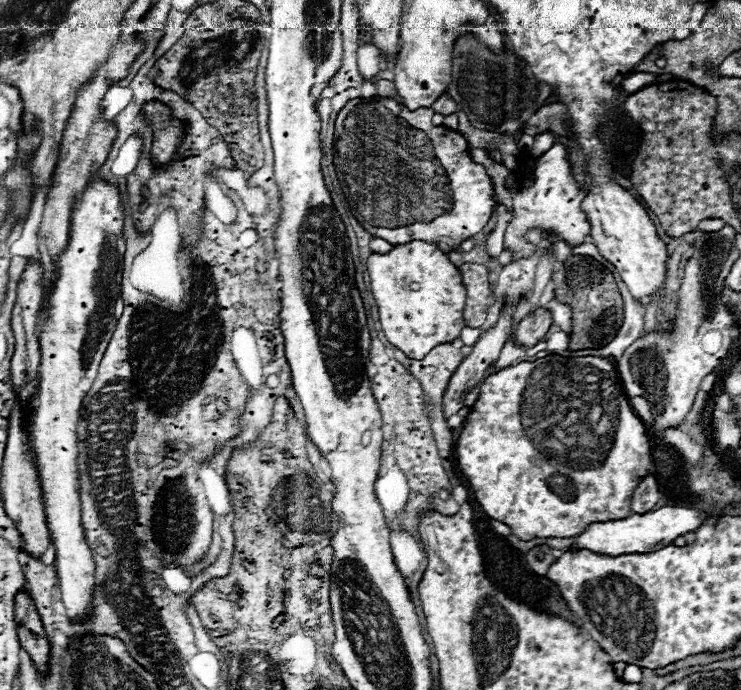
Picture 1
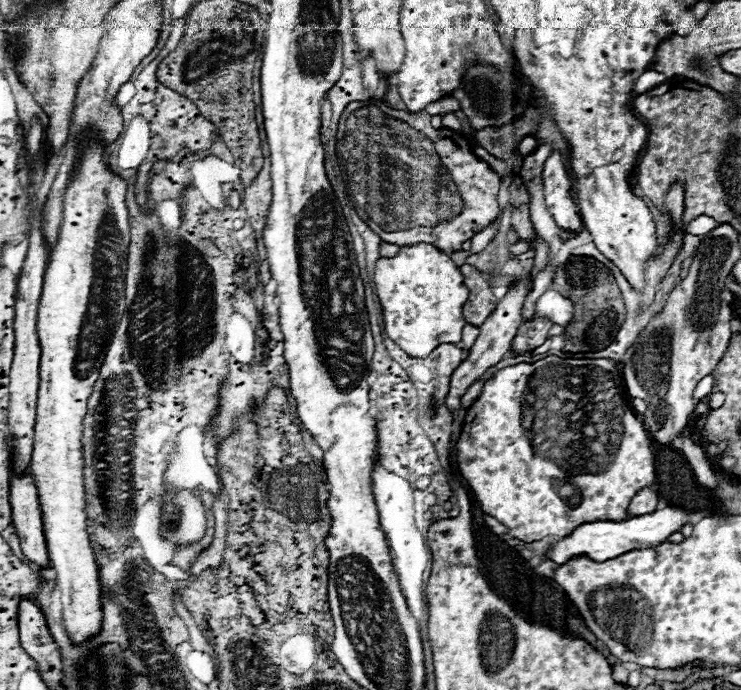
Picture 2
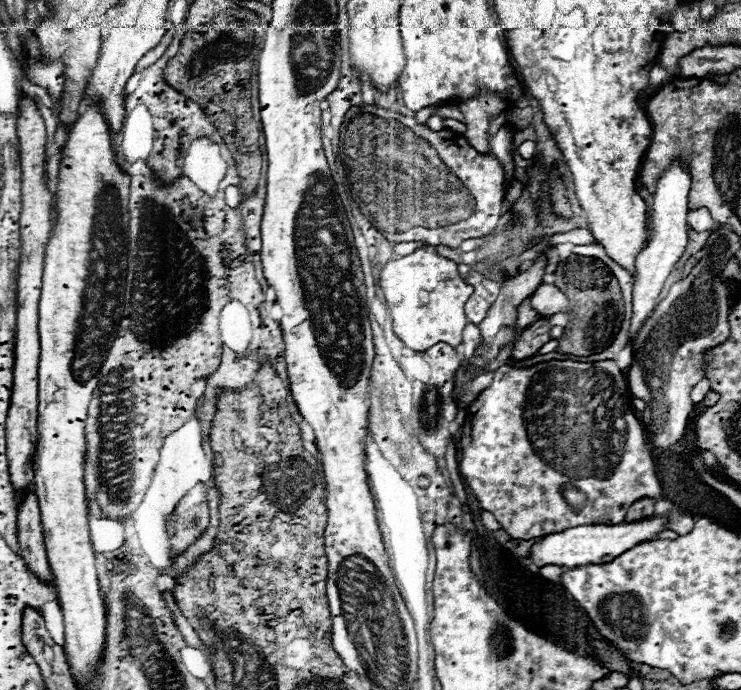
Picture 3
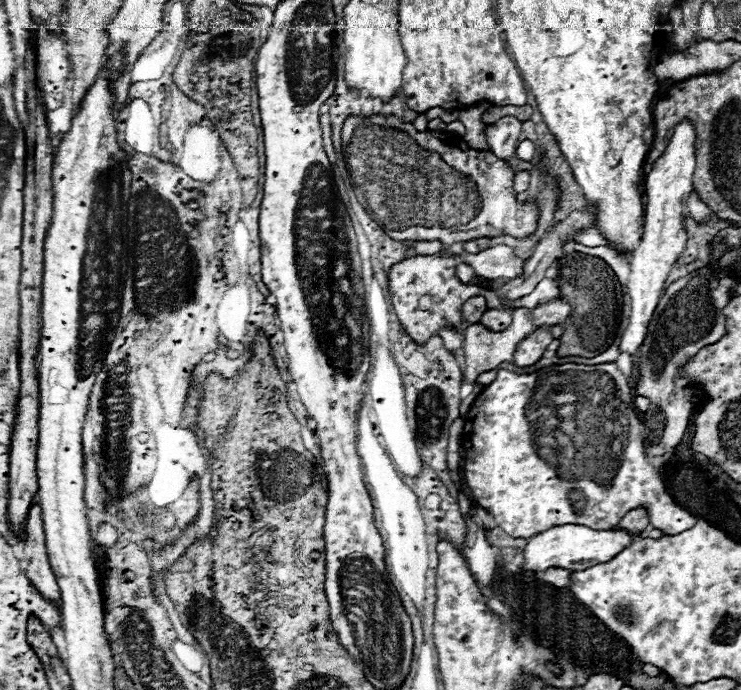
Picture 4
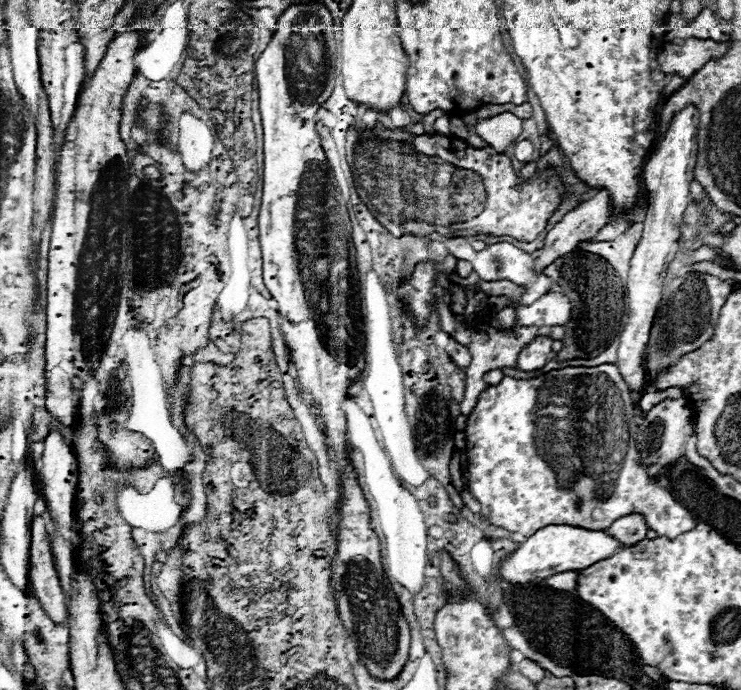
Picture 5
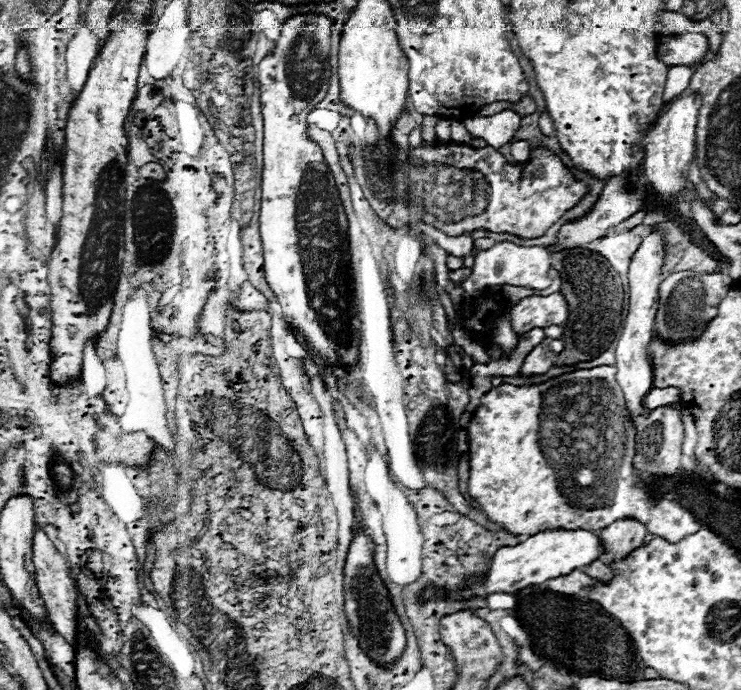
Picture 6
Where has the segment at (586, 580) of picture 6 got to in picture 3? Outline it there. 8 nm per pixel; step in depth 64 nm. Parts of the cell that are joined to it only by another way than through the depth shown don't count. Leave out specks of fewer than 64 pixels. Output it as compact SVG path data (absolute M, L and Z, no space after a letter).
M548 564L548 566L542 566L540 568L540 574L546 578L546 580L552 580L552 582L560 582L560 574L564 572L564 568L560 566L554 566L554 564Z

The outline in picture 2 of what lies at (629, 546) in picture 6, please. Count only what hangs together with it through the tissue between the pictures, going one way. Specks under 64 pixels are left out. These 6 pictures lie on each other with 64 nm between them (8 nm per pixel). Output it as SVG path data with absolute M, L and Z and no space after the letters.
M642 488L630 502L628 506L628 514L630 516L642 516L644 512L654 512L658 504L658 494L652 488Z

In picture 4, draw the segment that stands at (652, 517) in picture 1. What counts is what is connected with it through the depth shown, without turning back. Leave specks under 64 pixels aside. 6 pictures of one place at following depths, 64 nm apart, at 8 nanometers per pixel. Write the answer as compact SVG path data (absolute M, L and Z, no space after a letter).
M574 524L550 528L542 534L536 534L534 538L530 538L530 542L526 544L526 548L522 552L526 562L520 566L520 570L524 570L524 572L536 572L536 570L544 572L548 568L566 568L572 572L584 570L584 568L590 568L594 564L612 560L616 554L620 554L624 548L628 548L636 540L638 540L636 534L630 534L622 528L594 530L588 526L574 526Z

